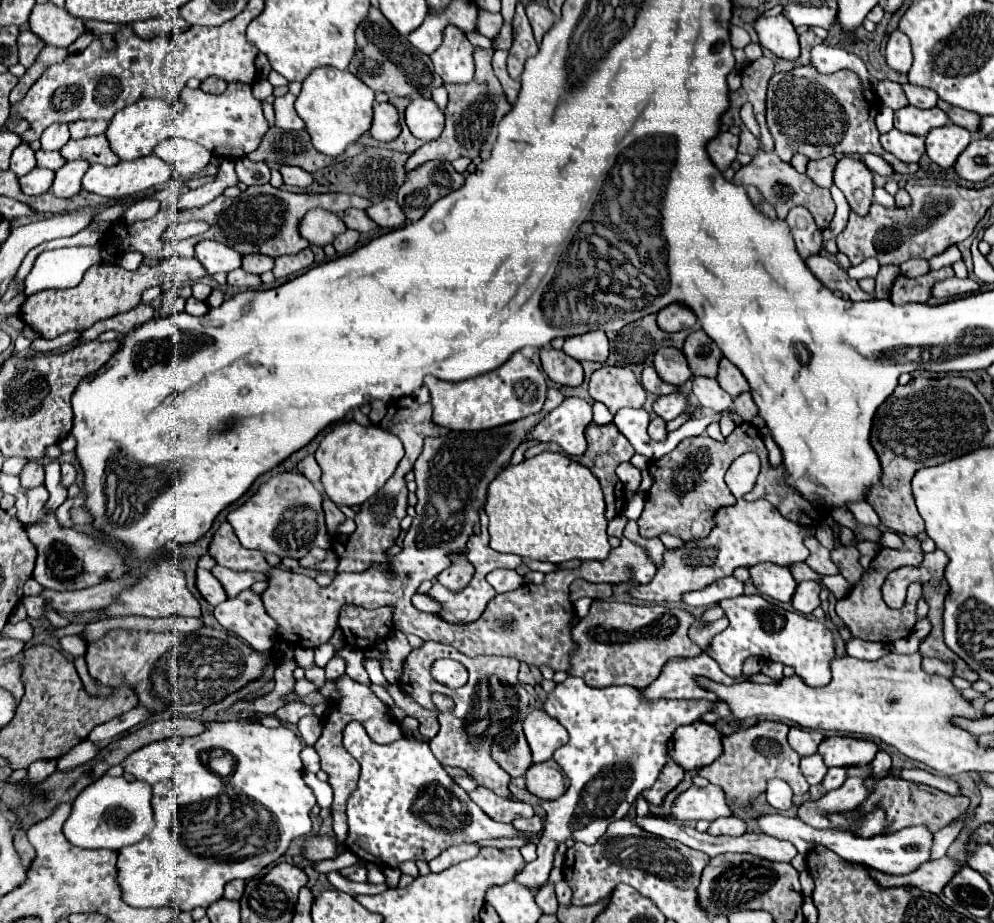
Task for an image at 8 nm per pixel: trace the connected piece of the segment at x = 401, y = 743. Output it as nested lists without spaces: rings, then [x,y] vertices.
[[[350,722],[344,728],[344,748],[360,762],[360,780],[356,790],[348,798],[348,828],[350,836],[346,848],[352,850],[360,860],[378,864],[380,868],[396,868],[406,860],[434,860],[450,846],[478,842],[484,838],[530,838],[530,834],[518,832],[512,824],[502,824],[488,818],[470,796],[446,774],[440,762],[432,756],[426,742],[402,738],[392,744],[374,744],[358,722]]]

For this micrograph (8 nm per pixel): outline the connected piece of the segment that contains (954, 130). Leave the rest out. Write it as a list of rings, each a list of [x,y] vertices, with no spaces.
[[[956,124],[936,128],[926,136],[926,154],[940,168],[952,168],[958,156],[970,144],[972,134]]]

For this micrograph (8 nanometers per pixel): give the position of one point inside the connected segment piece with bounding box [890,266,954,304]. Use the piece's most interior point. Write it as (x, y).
(904, 290)

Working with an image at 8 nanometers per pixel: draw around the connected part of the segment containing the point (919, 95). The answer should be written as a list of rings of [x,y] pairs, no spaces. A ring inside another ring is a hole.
[[[904,84],[902,86],[910,104],[916,108],[934,108],[938,102],[938,96],[934,90],[922,88],[922,86],[914,86],[914,84]]]

